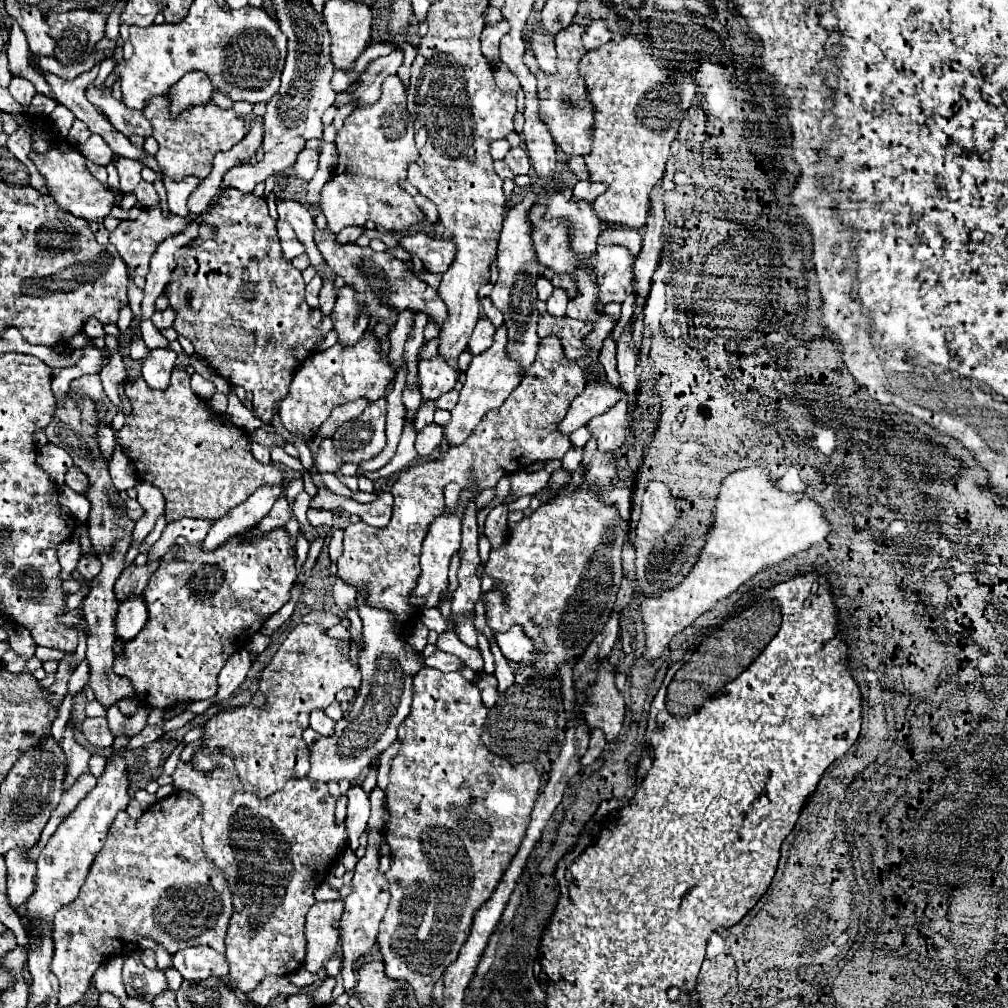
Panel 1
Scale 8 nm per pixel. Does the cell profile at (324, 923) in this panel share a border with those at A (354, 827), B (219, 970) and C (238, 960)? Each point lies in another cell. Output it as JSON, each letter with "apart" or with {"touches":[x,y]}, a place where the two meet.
{"A":"apart","B":"apart","C":{"touches":[304,933]}}

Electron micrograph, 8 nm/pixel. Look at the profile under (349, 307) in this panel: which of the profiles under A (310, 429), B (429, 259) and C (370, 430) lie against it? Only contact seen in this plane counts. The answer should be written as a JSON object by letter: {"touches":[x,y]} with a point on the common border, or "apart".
{"A":{"touches":[351,345]},"B":"apart","C":"apart"}

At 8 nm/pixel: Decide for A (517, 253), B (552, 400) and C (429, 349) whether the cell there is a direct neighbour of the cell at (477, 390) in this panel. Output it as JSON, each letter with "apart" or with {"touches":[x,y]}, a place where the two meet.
{"A":{"touches":[508,354]},"B":{"touches":[489,411]},"C":"apart"}

